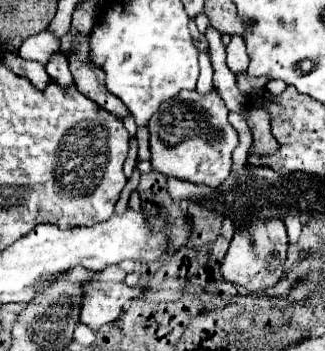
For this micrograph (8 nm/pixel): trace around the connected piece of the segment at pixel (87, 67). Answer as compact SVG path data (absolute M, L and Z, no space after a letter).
M87 37L77 39L77 47L71 53L71 71L77 83L77 91L81 91L85 97L95 101L105 111L113 113L117 119L125 119L129 115L129 109L121 105L121 99L113 97L105 87L105 73L97 67L91 67L89 53L87 53Z

